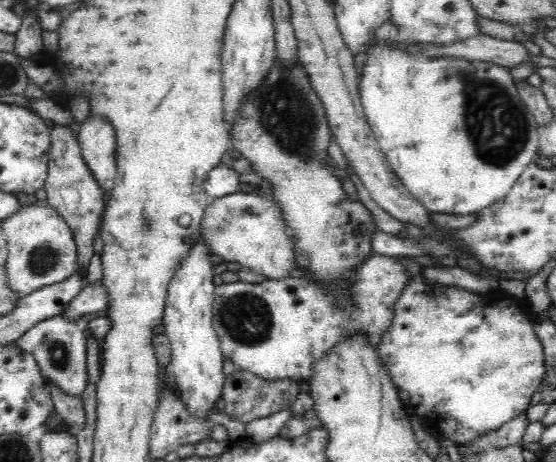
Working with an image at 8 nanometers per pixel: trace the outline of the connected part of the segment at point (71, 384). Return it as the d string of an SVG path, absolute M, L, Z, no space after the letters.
M55 316L31 326L16 344L27 353L32 353L47 383L80 399L88 384L87 340L81 324L73 323L63 316Z

